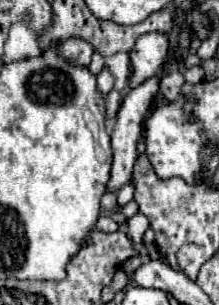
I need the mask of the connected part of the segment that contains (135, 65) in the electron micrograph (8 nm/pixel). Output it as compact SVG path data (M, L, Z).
M152 32L144 34L136 40L136 46L130 52L130 62L132 62L132 74L128 88L140 86L144 80L156 76L166 60L168 52L168 38L166 34Z

